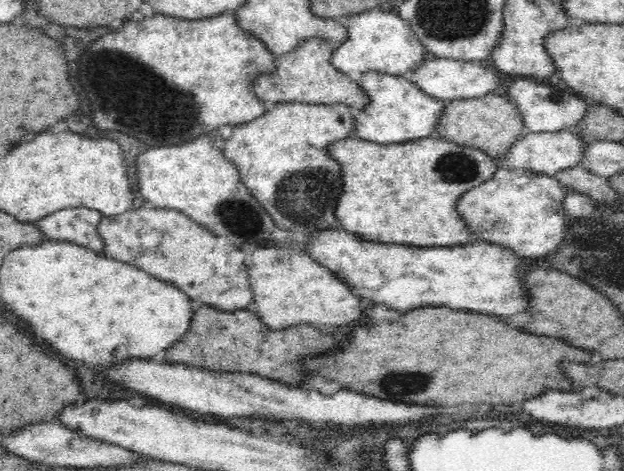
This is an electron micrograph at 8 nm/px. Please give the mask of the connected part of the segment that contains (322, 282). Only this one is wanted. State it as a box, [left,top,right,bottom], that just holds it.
[245,248,361,330]

